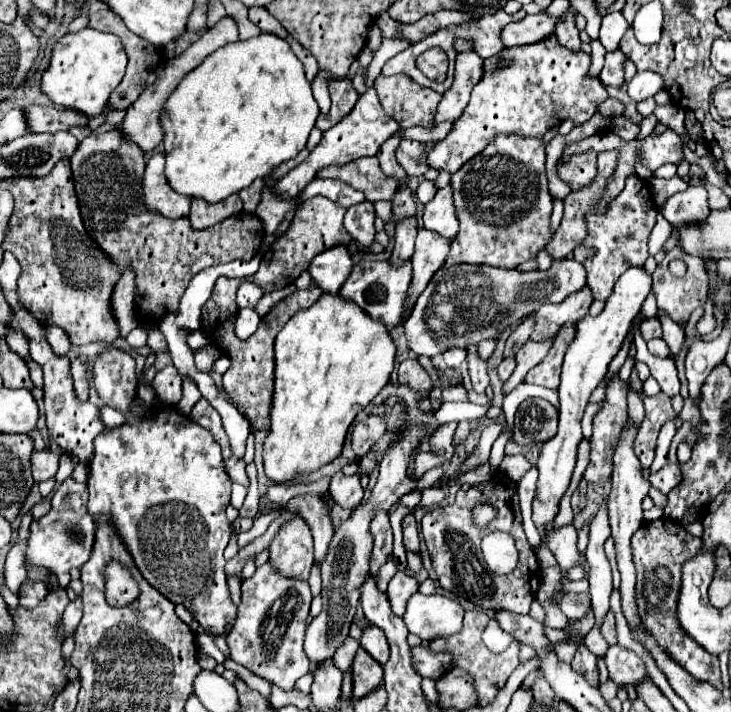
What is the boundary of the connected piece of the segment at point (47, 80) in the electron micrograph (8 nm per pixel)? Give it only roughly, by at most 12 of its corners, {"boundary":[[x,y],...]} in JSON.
{"boundary":[[115,34],[59,38],[41,90],[97,116],[127,68]]}

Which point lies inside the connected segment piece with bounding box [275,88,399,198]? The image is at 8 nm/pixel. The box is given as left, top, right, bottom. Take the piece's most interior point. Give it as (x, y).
(361, 133)

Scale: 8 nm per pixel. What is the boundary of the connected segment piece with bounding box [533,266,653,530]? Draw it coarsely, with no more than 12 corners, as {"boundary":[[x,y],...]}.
{"boundary":[[631,266],[565,354],[559,432],[541,444],[533,522],[553,524],[589,396],[621,350],[653,276]]}

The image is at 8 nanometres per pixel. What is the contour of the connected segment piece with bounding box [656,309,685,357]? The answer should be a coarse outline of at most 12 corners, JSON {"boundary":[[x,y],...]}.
{"boundary":[[658,309],[663,339],[673,355],[681,352],[684,331],[668,314]]}

